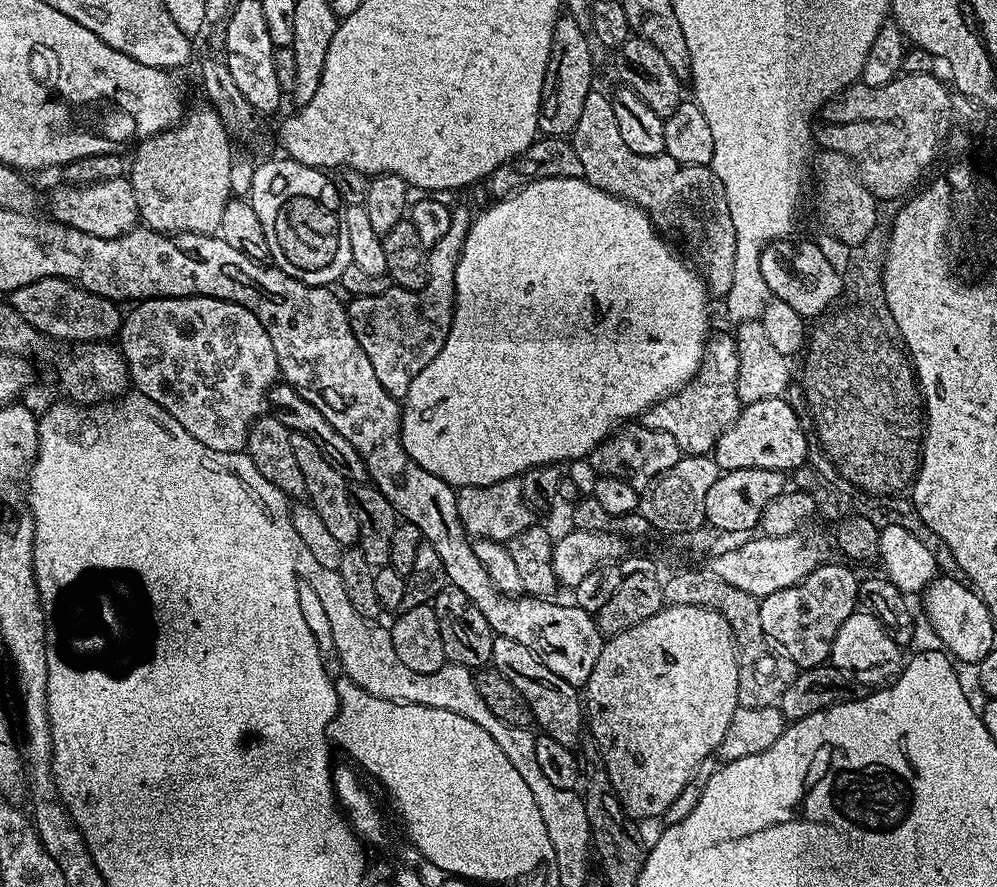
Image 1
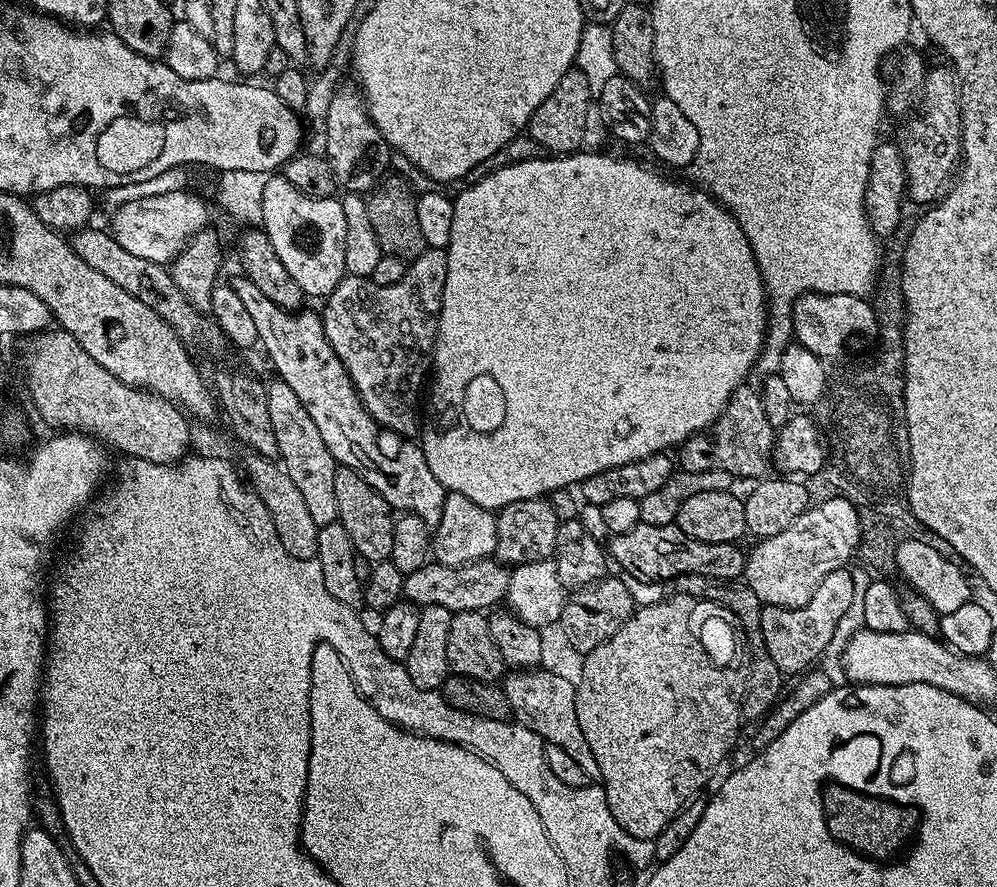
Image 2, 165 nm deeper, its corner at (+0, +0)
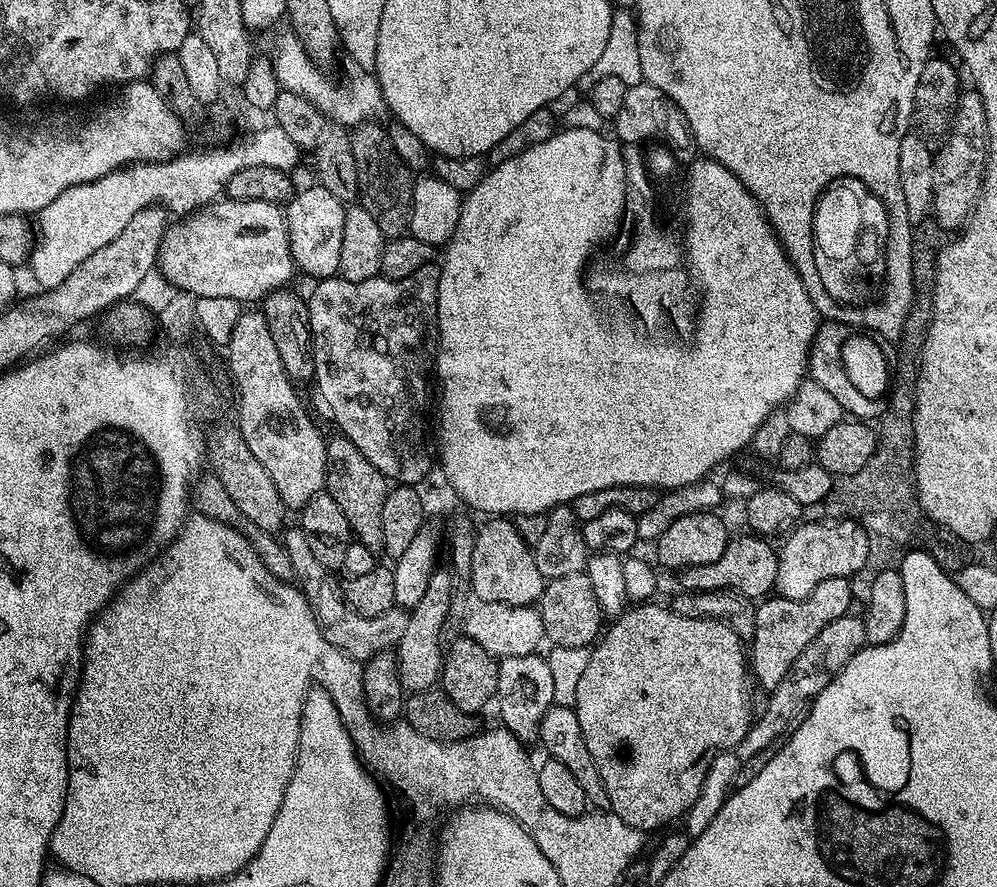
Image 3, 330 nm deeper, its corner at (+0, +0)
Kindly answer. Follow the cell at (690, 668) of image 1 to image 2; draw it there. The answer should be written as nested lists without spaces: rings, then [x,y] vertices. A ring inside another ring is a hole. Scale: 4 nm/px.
[[[672,594],[669,597],[669,600],[660,600],[657,604],[646,605],[645,608],[637,607],[632,617],[614,635],[587,652],[583,657],[584,665],[580,668],[580,680],[575,681],[578,726],[582,726],[582,734],[586,734],[590,750],[594,750],[594,762],[598,762],[599,779],[608,799],[610,814],[614,814],[625,837],[634,840],[655,841],[657,834],[670,822],[670,818],[674,818],[674,814],[678,814],[689,800],[703,793],[700,791],[707,786],[708,779],[716,772],[716,767],[727,758],[728,751],[736,740],[736,731],[740,724],[742,725],[740,704],[744,701],[744,687],[750,671],[750,653],[744,631],[730,609],[715,604],[712,600],[699,600],[696,596]]]

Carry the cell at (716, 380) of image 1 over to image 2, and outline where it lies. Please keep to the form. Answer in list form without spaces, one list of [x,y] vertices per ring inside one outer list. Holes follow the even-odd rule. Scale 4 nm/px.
[[[741,386],[734,390],[734,394],[728,399],[727,406],[722,410],[722,414],[719,418],[712,423],[709,428],[704,429],[703,432],[696,433],[695,436],[691,436],[689,440],[684,441],[683,444],[680,445],[678,449],[678,455],[680,455],[680,460],[678,456],[678,464],[681,469],[685,472],[729,472],[733,478],[740,478],[740,476],[756,476],[752,478],[764,478],[769,475],[768,467],[773,467],[774,464],[774,445],[776,442],[776,432],[770,426],[770,418],[766,418],[766,410],[762,406],[762,402],[760,401],[761,393],[759,391],[756,392],[752,388],[748,388],[749,386]]]

